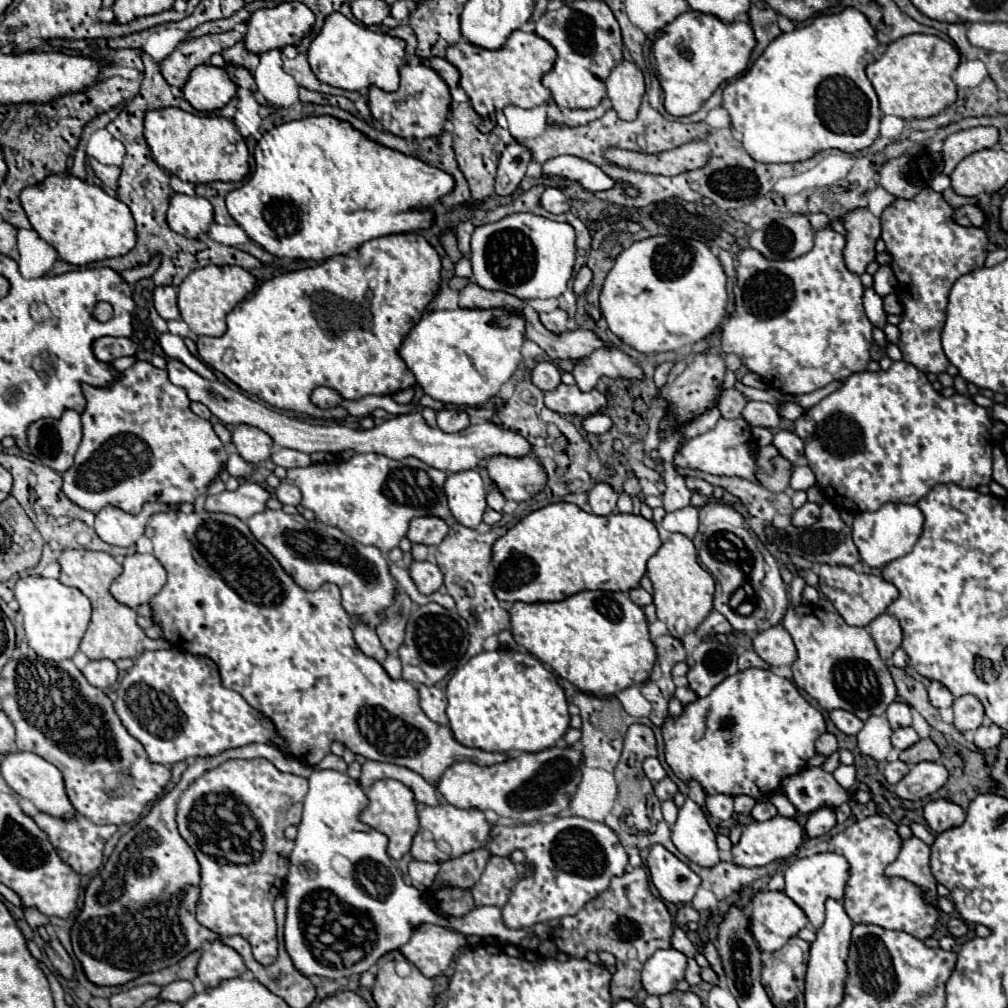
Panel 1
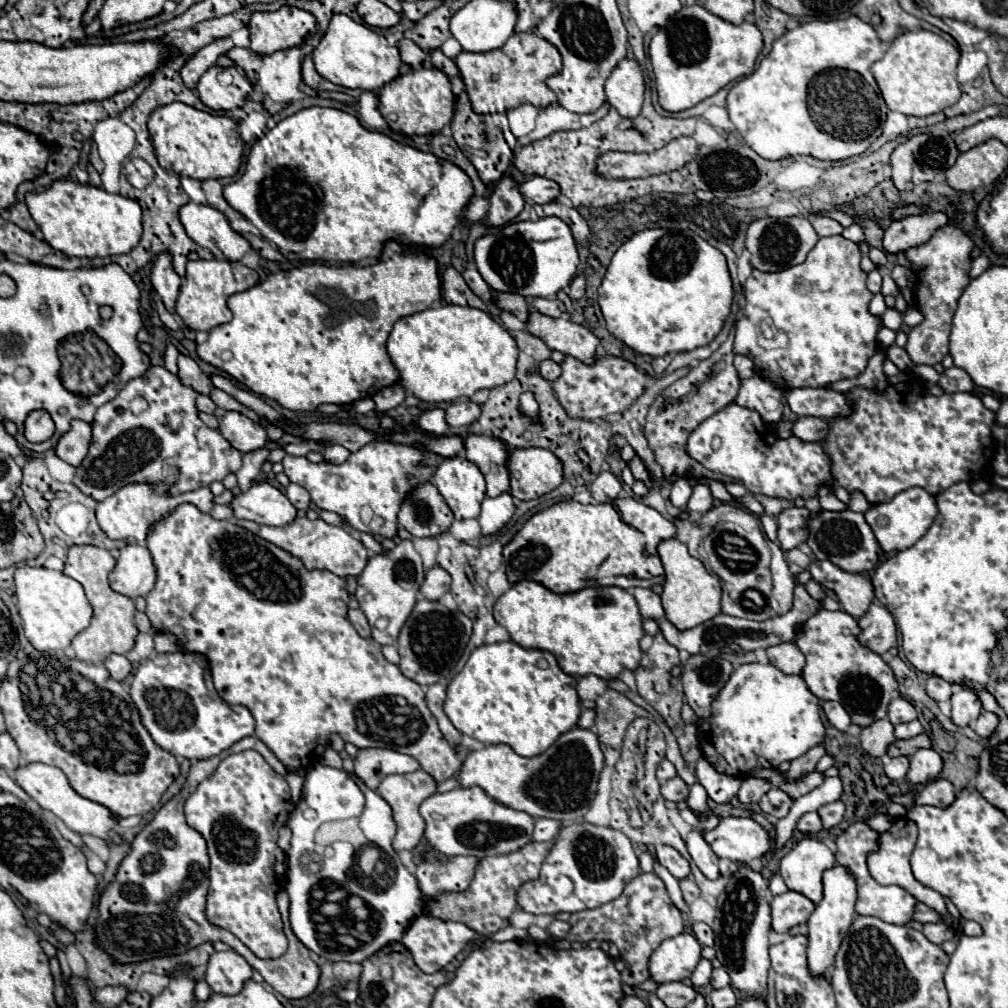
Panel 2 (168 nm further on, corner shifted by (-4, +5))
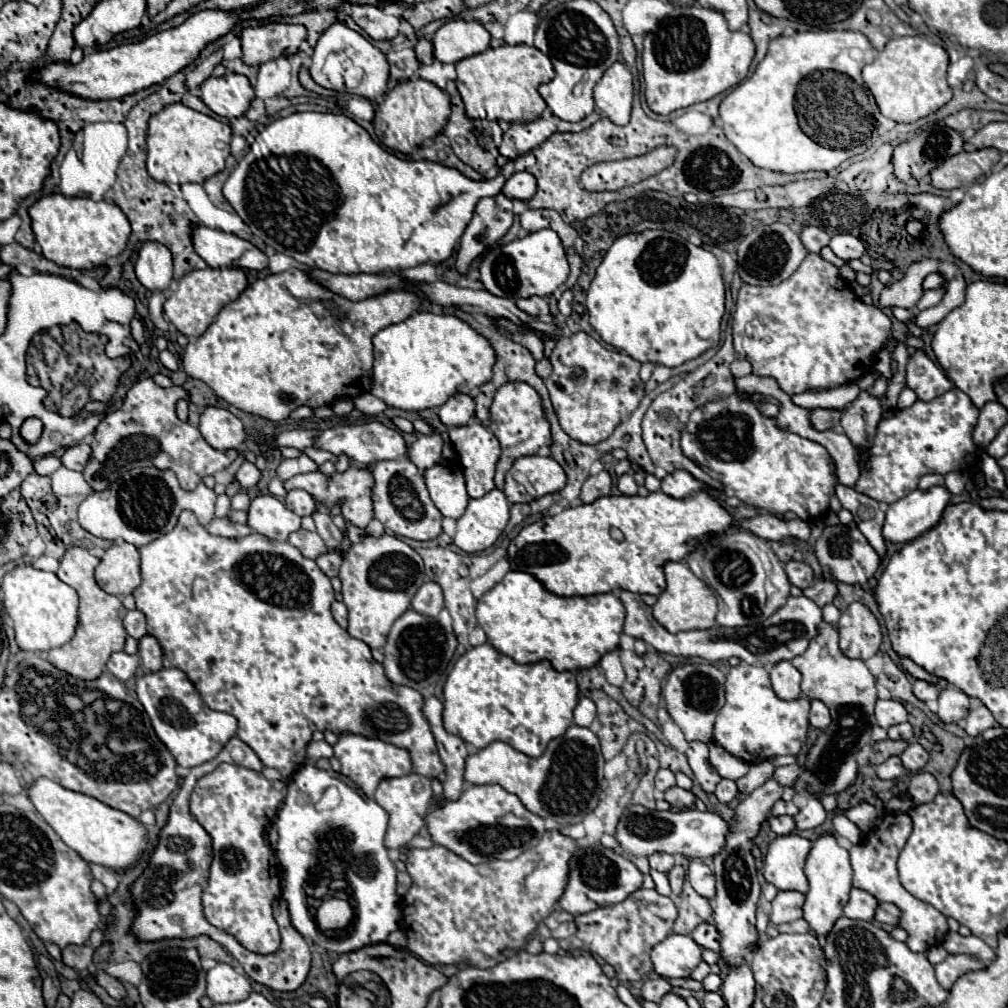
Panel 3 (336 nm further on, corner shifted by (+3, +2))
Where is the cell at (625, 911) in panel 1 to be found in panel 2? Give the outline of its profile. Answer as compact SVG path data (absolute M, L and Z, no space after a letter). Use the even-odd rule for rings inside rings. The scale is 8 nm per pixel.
M652 872L652 874L638 874L624 892L598 908L574 912L570 916L570 940L576 942L592 942L592 940L608 940L618 946L622 962L626 968L622 970L622 982L628 986L638 986L644 980L650 978L648 972L648 960L652 952L662 944L662 940L672 938L680 932L684 932L684 920L680 916L680 910L672 904L664 882Z

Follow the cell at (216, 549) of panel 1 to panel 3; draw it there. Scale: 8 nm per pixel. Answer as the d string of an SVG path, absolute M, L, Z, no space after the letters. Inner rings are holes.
M183 511L179 515L179 521L173 527L173 531L161 535L153 543L141 547L139 553L141 553L143 583L141 583L139 589L133 591L133 597L135 597L137 609L147 617L147 633L153 635L163 647L163 665L165 667L179 667L181 671L185 671L187 677L195 683L195 689L199 691L203 701L211 709L225 711L225 713L233 715L239 721L237 737L241 741L245 741L257 753L257 757L263 761L265 767L273 767L285 779L289 779L303 765L305 755L307 755L307 745L311 743L313 733L315 731L331 731L335 735L351 733L351 735L361 735L361 737L367 737L367 739L381 739L381 741L391 743L399 749L405 749L411 755L413 773L425 775L429 779L437 779L445 771L445 767L439 759L437 747L435 747L431 727L429 727L429 723L427 723L427 719L423 717L423 711L421 711L421 705L423 705L421 693L411 689L411 687L387 681L383 665L373 659L371 649L363 641L353 639L345 629L341 629L337 625L337 621L331 615L331 603L335 601L335 591L333 591L331 579L317 567L315 561L303 557L297 547L293 547L291 543L281 543L281 541L267 539L265 535L259 535L259 533L253 533L253 535L243 537L243 539L227 539L227 537L211 535L195 519L195 515L191 511Z

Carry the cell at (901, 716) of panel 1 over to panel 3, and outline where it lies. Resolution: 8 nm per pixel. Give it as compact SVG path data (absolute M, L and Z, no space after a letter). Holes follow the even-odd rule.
M889 699L889 701L877 701L875 719L877 719L877 725L881 725L883 729L889 729L891 725L908 721L909 715L901 701Z

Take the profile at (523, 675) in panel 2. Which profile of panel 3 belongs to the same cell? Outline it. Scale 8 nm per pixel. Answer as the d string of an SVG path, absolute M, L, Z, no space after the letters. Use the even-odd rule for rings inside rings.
M485 643L479 647L471 647L465 655L461 655L453 671L449 673L443 687L443 723L449 733L475 745L477 749L483 749L493 741L505 741L529 757L539 757L545 751L547 743L561 737L573 723L573 709L577 701L579 691L575 675L571 671L559 673L547 661L523 665L499 653L493 645Z

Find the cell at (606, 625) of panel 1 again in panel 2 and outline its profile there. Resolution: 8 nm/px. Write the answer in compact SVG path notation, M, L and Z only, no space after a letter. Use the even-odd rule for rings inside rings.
M520 580L510 586L494 604L494 620L504 626L512 638L522 648L540 648L558 660L560 668L570 674L570 676L586 676L586 674L596 674L602 680L612 680L618 678L622 668L638 668L642 650L638 646L640 638L644 636L642 630L642 616L638 610L638 604L634 596L628 590L622 588L584 588L578 592L570 594L556 594L544 588L542 584L534 580Z

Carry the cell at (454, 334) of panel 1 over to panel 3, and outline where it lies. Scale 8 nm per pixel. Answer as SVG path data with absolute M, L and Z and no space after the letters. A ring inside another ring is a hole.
M413 313L409 319L381 329L373 337L375 363L371 393L389 407L423 411L441 407L455 393L471 393L493 375L497 353L493 345L469 323L455 315Z

